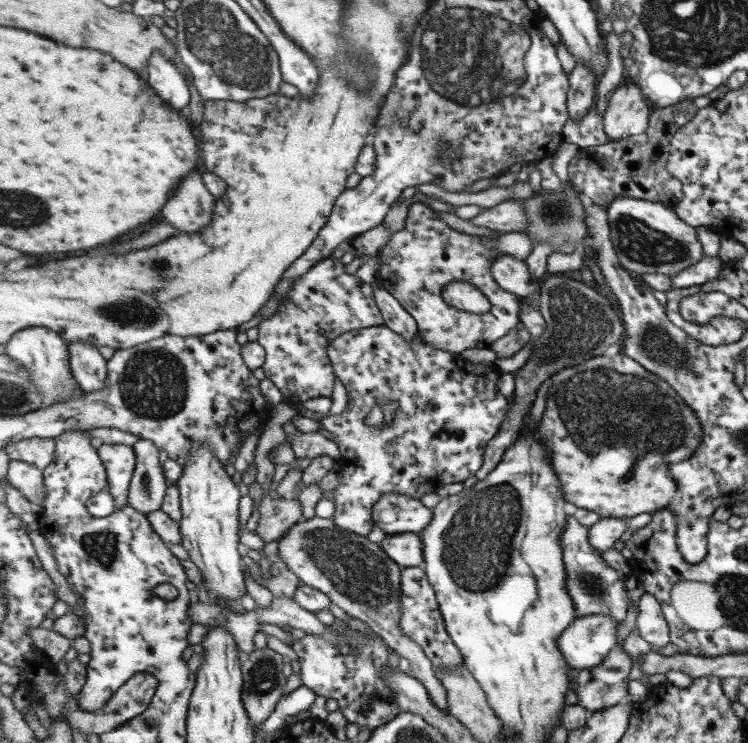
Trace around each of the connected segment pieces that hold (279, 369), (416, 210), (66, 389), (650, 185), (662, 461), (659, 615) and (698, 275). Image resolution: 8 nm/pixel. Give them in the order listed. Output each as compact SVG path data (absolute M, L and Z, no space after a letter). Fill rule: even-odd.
M329 257L315 264L307 274L303 274L291 290L290 298L281 302L273 315L263 319L256 326L259 334L257 340L266 349L266 362L262 369L266 378L280 390L284 403L301 406L313 398L330 398L337 382L329 355L331 343L351 330L385 325L384 316L375 300L372 284L363 282L356 273L349 274L346 264L343 264L341 259Z
M415 203L409 208L405 226L391 236L389 244L378 254L381 265L375 278L384 283L385 289L416 318L423 338L437 345L440 350L449 350L454 354L459 354L469 348L491 349L495 341L506 337L511 330L521 324L523 298L511 291L503 290L495 280L494 264L502 254L501 250L497 250L495 246L489 246L488 237L468 235L450 228L439 218L438 212L423 203ZM453 281L469 281L477 285L491 301L491 310L483 314L471 314L445 302L441 292Z
M29 327L15 333L14 337L5 345L5 348L6 354L22 364L22 370L28 372L29 380L32 380L38 387L44 397L46 404L44 408L74 399L70 395L76 392L76 388L80 388L80 384L74 380L70 370L70 344L59 333L47 329L47 327Z
M681 101L675 106L654 107L650 125L645 133L623 141L587 146L568 163L569 183L585 194L588 201L609 208L615 196L631 196L651 202L664 203L674 208L683 196L682 185L669 173L671 139L698 112L692 101Z
M619 353L611 358L604 355L596 356L596 358L589 359L584 363L572 363L570 367L555 373L549 386L541 424L539 432L542 434L543 441L549 445L549 451L553 451L553 458L551 459L553 459L555 465L555 473L559 473L559 479L561 479L563 484L566 500L576 507L593 510L599 514L600 518L615 517L629 519L635 518L639 514L653 515L653 512L663 510L663 508L667 508L667 506L675 503L679 488L674 474L671 473L671 468L673 465L691 458L694 450L698 448L699 442L702 441L702 426L698 422L697 416L691 410L691 406L684 401L679 392L674 387L671 387L669 382L659 378L658 374L646 370L641 363L636 362L625 353Z
M645 592L640 597L638 610L635 624L639 635L649 644L667 646L670 641L670 629L661 602L653 594Z
M703 256L699 262L691 264L687 270L671 276L673 279L673 288L681 289L690 286L699 286L705 284L707 280L715 280L723 268L723 262L718 256Z

